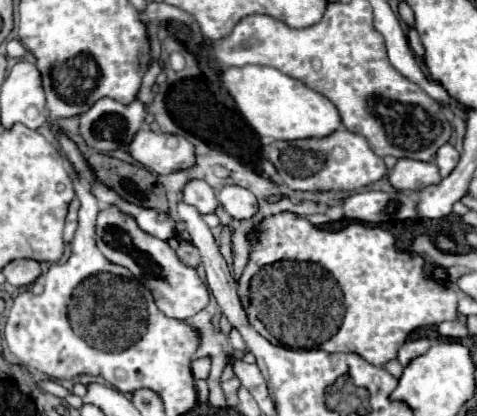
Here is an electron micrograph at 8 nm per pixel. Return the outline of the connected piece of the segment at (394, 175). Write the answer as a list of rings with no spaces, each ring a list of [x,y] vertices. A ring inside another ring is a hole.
[[[400,159],[388,173],[388,181],[396,191],[418,191],[428,185],[438,185],[442,177],[434,163],[422,163],[414,159]]]

